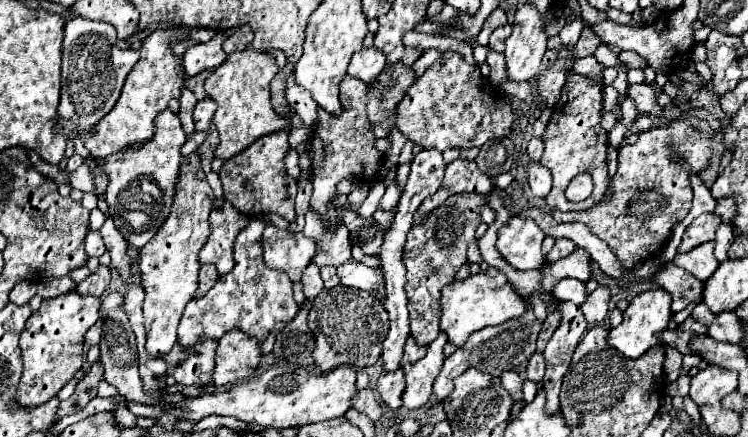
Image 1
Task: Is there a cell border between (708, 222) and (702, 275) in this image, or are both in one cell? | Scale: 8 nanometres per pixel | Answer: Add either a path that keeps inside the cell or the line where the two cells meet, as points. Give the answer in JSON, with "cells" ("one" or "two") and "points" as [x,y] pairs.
{"cells":"two","points":[[678,254],[688,254],[690,251],[695,250],[696,247],[699,247],[700,245],[707,243],[708,241],[714,240]]}

